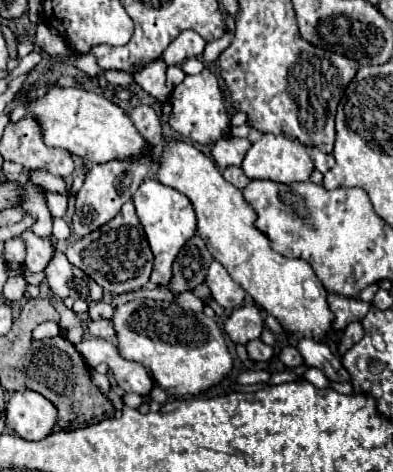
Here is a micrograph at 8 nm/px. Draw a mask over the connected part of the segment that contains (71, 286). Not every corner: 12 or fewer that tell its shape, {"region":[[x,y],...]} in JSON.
{"region":[[55,251],[43,269],[55,297],[99,301],[103,289]]}

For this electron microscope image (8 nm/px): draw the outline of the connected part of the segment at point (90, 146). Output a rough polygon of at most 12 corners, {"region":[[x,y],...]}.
{"region":[[51,87],[27,113],[89,163],[157,161],[117,103]]}

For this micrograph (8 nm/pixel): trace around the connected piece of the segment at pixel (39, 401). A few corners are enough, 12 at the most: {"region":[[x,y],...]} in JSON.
{"region":[[35,391],[9,397],[7,425],[27,441],[47,437],[57,407]]}

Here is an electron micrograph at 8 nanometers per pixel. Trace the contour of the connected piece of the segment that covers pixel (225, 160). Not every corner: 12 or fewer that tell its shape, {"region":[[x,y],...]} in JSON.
{"region":[[219,139],[211,155],[221,169],[241,165],[249,139]]}

